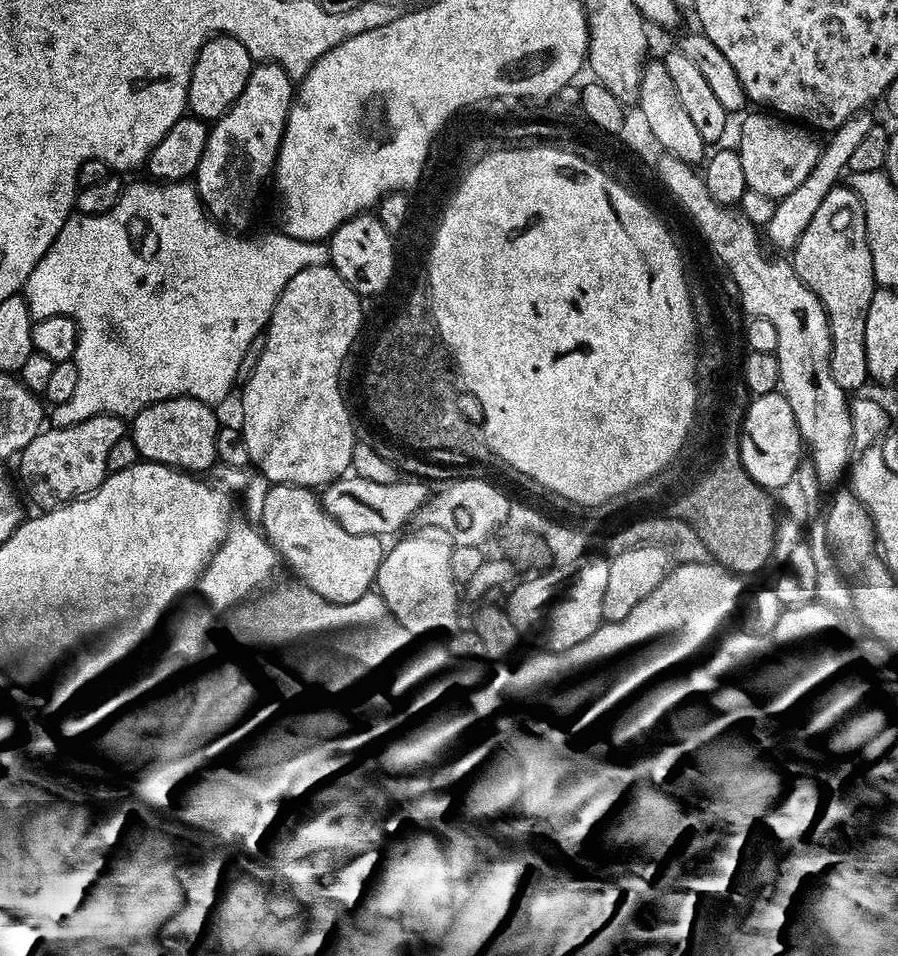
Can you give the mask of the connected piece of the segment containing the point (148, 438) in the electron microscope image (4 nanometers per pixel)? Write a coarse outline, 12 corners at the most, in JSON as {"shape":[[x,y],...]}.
{"shape":[[175,396],[130,420],[141,457],[189,474],[217,463],[213,405]]}

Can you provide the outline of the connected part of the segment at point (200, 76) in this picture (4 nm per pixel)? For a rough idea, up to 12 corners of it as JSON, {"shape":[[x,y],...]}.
{"shape":[[213,36],[194,62],[187,111],[215,122],[242,94],[254,61]]}

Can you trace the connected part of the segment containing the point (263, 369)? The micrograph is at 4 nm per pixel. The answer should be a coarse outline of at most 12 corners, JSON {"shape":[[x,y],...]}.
{"shape":[[298,270],[242,386],[250,461],[319,489],[358,436],[340,367],[361,297]]}

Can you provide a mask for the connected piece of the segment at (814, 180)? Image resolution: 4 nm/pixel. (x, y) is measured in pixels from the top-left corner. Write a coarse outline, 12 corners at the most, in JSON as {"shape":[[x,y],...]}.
{"shape":[[857,112],[827,137],[798,190],[776,200],[769,245],[796,247],[850,153],[873,128]]}

